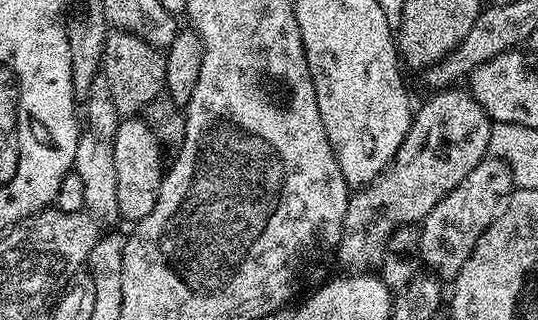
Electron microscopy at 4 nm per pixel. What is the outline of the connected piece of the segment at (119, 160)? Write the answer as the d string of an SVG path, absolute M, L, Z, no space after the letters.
M125 117L120 120L118 131L111 140L113 160L115 161L115 193L119 193L119 213L124 222L136 225L155 209L163 178L163 152L155 133L147 129L144 118Z

